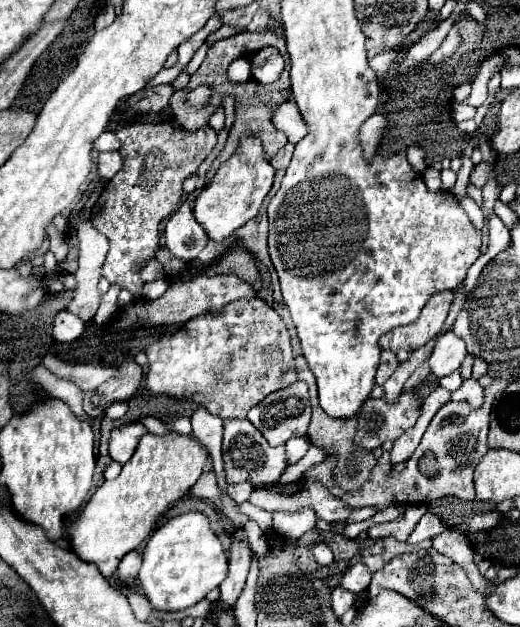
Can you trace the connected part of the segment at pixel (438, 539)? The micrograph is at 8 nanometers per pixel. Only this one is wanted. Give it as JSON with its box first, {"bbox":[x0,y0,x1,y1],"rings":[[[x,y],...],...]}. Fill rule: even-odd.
{"bbox":[432,529,488,591],"rings":[[[446,529],[442,535],[436,535],[432,539],[434,543],[434,549],[446,557],[450,557],[452,561],[456,561],[458,565],[462,565],[462,569],[466,571],[468,579],[472,581],[474,589],[478,591],[484,591],[488,587],[488,581],[480,575],[474,559],[472,559],[472,547],[470,547],[470,541],[466,537],[466,533],[460,533],[456,529]]]}

